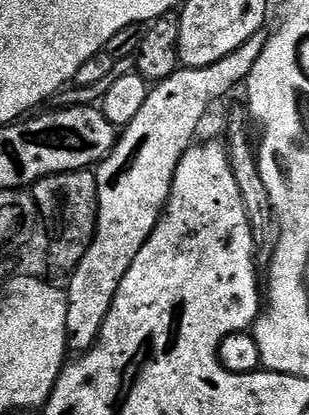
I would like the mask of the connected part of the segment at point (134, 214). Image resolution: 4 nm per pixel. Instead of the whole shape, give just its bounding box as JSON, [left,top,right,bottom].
[66,34,265,354]

